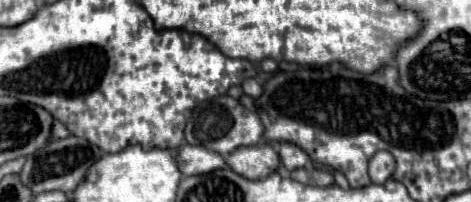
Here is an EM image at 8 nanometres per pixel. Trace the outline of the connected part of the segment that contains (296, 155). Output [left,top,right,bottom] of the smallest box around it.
[278,143,310,171]

